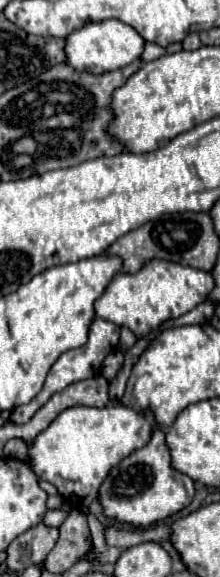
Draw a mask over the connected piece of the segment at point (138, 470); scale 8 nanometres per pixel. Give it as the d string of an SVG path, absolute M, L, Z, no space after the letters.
M156 427L150 435L150 441L142 449L124 457L116 467L112 467L108 479L104 479L104 483L100 485L98 501L108 519L132 527L148 527L188 507L192 495L194 495L194 481L172 469L170 451L164 441L164 431Z

